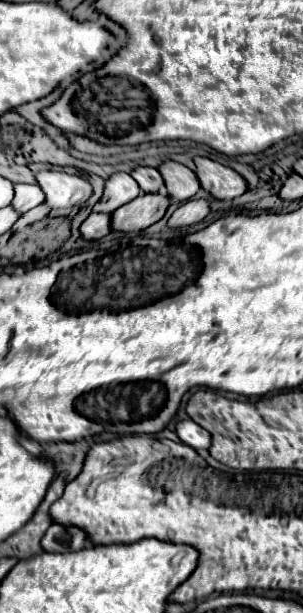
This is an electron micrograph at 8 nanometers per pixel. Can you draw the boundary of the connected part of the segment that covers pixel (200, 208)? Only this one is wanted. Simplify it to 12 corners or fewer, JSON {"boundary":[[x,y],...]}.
{"boundary":[[205,199],[185,201],[171,217],[169,227],[185,227],[209,215]]}

